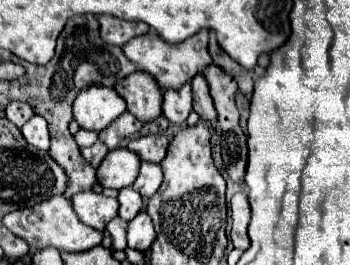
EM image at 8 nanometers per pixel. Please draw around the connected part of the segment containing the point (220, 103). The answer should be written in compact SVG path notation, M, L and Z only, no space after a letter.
M216 64L204 68L204 78L208 80L210 86L210 94L214 98L214 106L218 110L218 114L226 114L224 118L228 118L228 114L238 114L238 108L234 104L234 94L238 90L234 78L230 74L226 74L224 70L220 70Z

